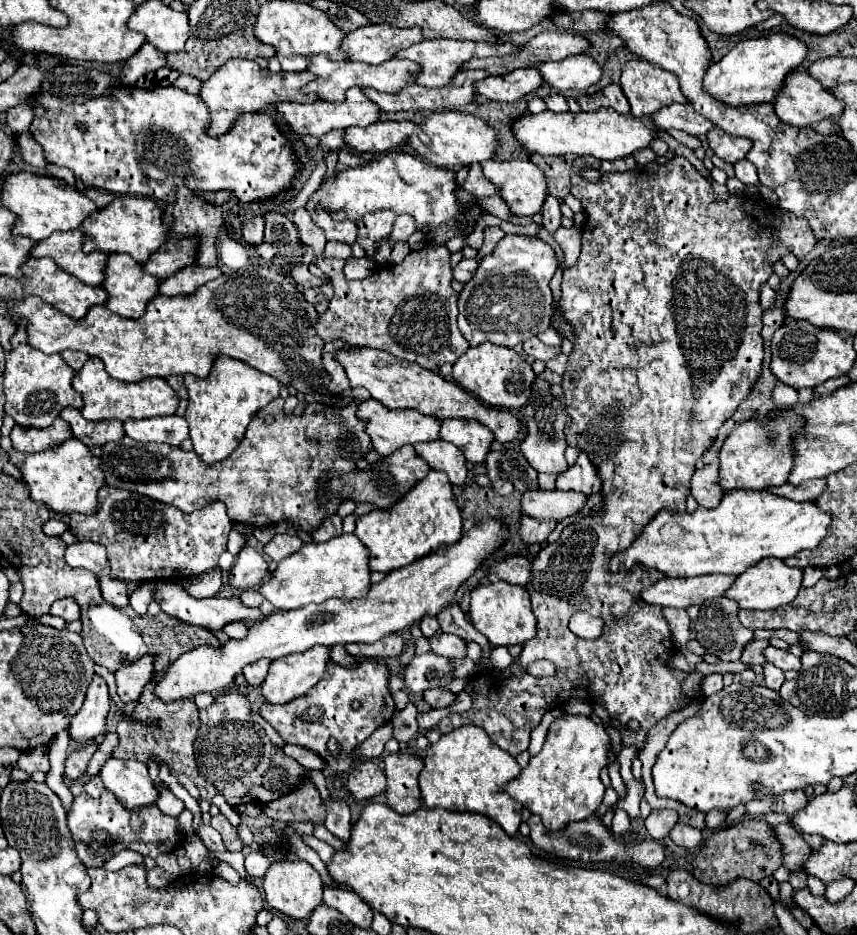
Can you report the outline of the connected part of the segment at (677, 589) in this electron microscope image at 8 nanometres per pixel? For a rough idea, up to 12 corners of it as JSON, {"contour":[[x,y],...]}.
{"contour":[[660,578],[644,604],[688,608],[722,596],[736,578]]}

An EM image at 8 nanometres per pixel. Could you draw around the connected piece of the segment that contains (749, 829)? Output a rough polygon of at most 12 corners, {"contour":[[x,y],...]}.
{"contour":[[766,820],[706,838],[692,874],[710,886],[760,882],[782,866]]}

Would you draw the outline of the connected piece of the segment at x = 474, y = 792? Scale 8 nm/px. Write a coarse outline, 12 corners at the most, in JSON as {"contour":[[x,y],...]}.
{"contour":[[482,728],[428,746],[428,808],[480,812],[514,836],[516,758]]}

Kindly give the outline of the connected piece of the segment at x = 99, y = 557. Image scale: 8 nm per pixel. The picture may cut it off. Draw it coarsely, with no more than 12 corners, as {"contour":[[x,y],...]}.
{"contour":[[74,542],[66,564],[102,574],[106,548],[96,542]]}

